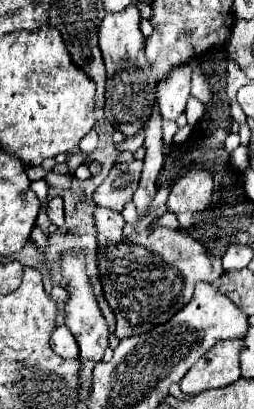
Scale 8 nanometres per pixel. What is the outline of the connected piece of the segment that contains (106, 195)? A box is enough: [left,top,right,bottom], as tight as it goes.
[95,161,143,211]

